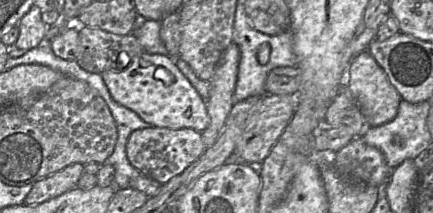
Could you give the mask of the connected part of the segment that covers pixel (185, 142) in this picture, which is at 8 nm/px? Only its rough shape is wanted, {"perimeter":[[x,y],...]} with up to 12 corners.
{"perimeter":[[191,128],[131,133],[128,160],[166,184],[206,150]]}

